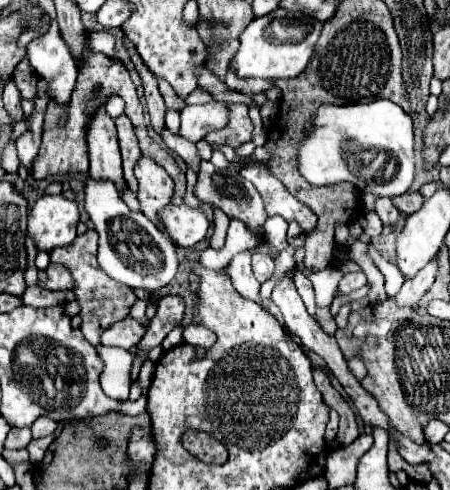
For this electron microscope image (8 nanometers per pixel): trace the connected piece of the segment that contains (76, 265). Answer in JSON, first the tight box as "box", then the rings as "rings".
{"box":[51,230,137,346],"rings":[[[87,230],[83,236],[77,236],[71,244],[51,250],[51,262],[65,266],[73,278],[73,294],[75,294],[75,300],[79,304],[81,332],[93,346],[99,344],[99,336],[109,326],[113,326],[119,320],[125,320],[129,316],[131,306],[137,302],[133,288],[115,282],[97,264],[97,240],[99,240],[97,232]]]}

